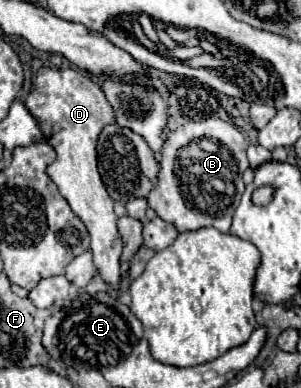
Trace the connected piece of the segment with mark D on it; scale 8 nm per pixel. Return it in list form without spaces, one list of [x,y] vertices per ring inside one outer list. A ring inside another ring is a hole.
[[[44,67],[38,71],[34,89],[26,97],[26,107],[40,121],[46,141],[56,151],[56,161],[48,167],[46,173],[58,185],[72,211],[84,221],[92,239],[92,253],[98,275],[104,283],[118,291],[122,283],[120,255],[124,245],[116,229],[118,217],[114,213],[114,201],[102,183],[96,159],[96,141],[100,131],[104,129],[104,125],[116,123],[114,109],[110,107],[100,85],[94,83],[88,75],[78,69],[56,67]]]

